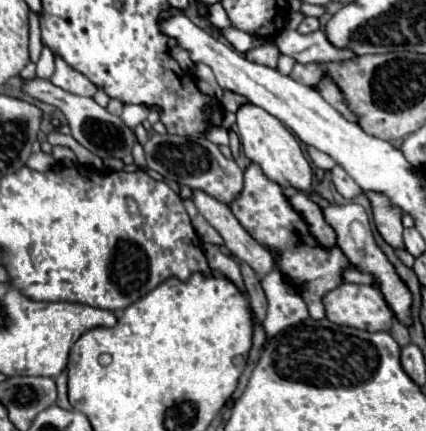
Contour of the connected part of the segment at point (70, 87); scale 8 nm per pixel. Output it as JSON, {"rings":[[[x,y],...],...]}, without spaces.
{"rings":[[[54,55],[54,61],[56,61],[56,71],[54,75],[50,77],[50,81],[70,93],[76,93],[76,95],[86,95],[86,97],[92,97],[98,87],[88,79],[84,77],[82,73],[78,73],[76,69],[72,69],[60,55]]]}

